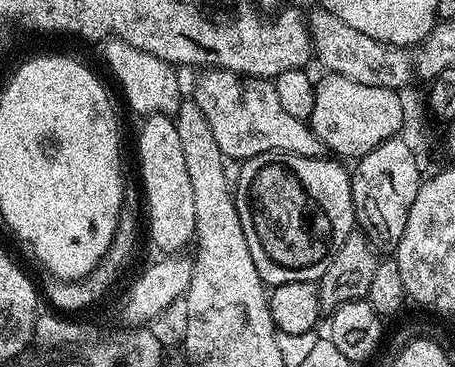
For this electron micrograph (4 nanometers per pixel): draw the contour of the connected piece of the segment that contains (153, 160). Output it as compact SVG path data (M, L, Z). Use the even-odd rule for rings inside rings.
M150 113L145 116L138 131L138 167L142 170L140 191L144 196L144 211L150 214L150 239L154 243L190 243L196 225L196 204L192 202L192 181L184 165L184 152L180 136L176 134L173 118L166 113Z

